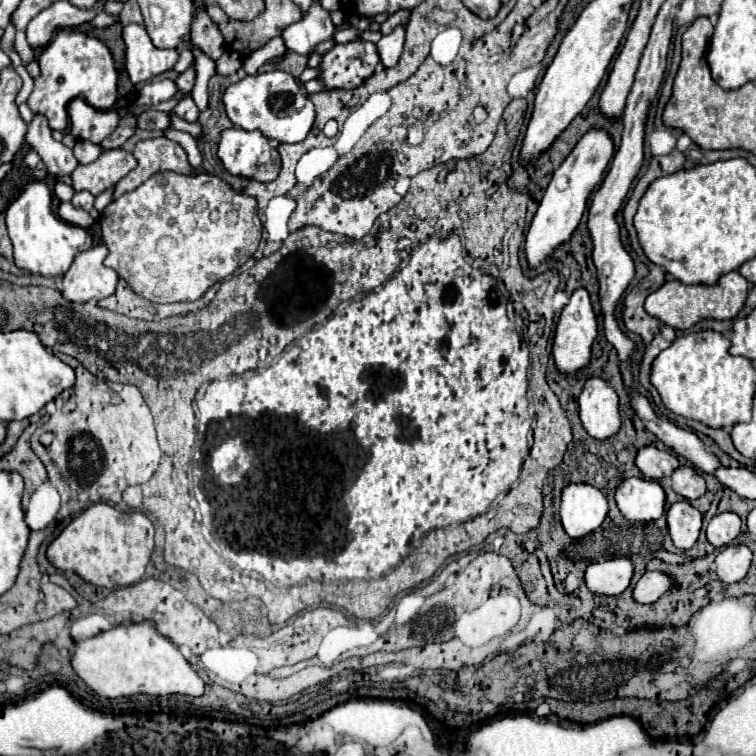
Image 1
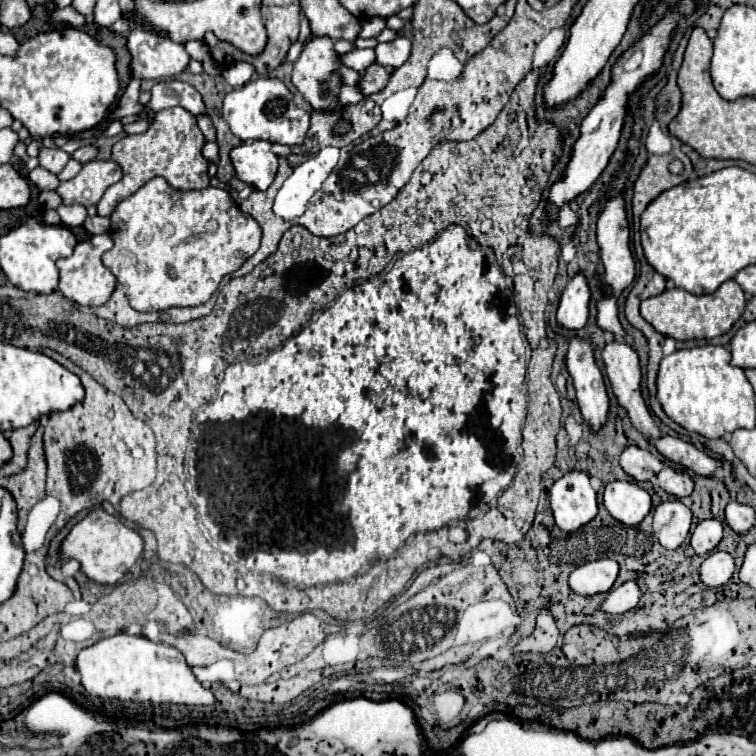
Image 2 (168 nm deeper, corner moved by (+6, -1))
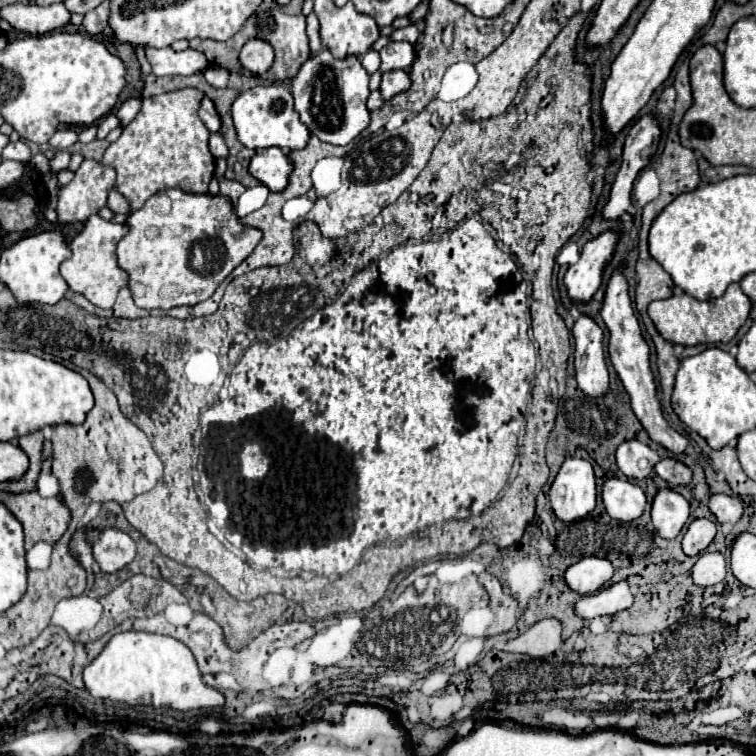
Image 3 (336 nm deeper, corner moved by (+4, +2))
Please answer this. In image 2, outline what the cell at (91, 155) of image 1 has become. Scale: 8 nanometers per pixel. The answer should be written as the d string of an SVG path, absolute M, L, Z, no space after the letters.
M71 158L69 162L67 162L67 166L61 170L61 174L59 174L59 180L71 180L71 178L75 178L77 174L79 174L79 170L81 170L81 162L77 162L75 158Z

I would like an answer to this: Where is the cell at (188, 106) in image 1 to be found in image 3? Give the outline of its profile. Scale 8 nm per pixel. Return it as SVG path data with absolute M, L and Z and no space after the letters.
M187 87L187 89L161 93L151 99L143 99L137 117L127 127L123 127L121 137L107 147L101 159L101 165L115 169L117 173L115 187L127 199L131 209L141 209L151 195L163 193L167 189L179 187L185 193L207 193L209 181L215 171L215 161L213 161L213 155L209 153L209 131L197 115L201 97L203 93L199 89Z

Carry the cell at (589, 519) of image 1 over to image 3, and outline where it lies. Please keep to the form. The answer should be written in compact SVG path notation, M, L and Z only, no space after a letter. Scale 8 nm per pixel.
M567 457L549 489L549 501L555 515L571 523L587 517L595 509L597 483L593 465L585 459Z

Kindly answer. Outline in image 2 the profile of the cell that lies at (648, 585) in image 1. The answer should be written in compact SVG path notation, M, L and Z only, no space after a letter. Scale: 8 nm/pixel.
M629 580L629 582L621 584L619 588L607 592L607 598L601 604L601 610L609 612L609 614L623 614L623 612L635 608L639 604L639 598L641 598L641 590L639 590L637 582Z

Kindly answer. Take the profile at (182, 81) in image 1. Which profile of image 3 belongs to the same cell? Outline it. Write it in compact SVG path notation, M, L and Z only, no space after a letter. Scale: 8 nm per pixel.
M203 99L201 107L199 107L199 117L205 123L205 127L209 129L209 133L217 133L221 129L221 121L219 121L219 113L213 105L211 99Z

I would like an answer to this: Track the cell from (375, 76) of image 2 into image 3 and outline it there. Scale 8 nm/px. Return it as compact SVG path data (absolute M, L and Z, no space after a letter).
M389 71L389 73L383 73L383 81L381 81L381 97L385 101L389 101L391 97L407 91L411 87L411 77L407 71Z

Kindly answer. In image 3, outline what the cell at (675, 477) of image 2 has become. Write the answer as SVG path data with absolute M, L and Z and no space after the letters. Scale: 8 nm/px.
M665 457L655 465L655 471L661 479L665 479L669 485L687 485L691 481L691 469L673 459L673 457Z

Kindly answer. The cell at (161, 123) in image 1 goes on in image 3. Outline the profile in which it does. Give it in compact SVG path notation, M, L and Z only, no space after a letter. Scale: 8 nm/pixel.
M107 115L107 117L103 117L101 123L97 125L97 137L103 139L103 137L105 137L111 129L115 129L115 127L119 127L119 119L117 119L115 115Z

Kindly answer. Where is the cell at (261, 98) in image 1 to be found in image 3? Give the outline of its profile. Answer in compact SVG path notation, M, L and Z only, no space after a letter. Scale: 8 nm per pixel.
M257 85L241 93L231 109L233 123L239 135L239 141L249 149L267 149L267 147L287 147L303 149L309 141L309 131L301 123L299 113L293 109L293 97L283 85Z

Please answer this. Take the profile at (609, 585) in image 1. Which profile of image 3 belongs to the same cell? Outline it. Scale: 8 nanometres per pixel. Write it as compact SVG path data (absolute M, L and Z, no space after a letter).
M585 557L579 563L567 567L565 581L571 591L579 595L591 595L601 585L605 585L613 577L613 567L607 559L599 557Z

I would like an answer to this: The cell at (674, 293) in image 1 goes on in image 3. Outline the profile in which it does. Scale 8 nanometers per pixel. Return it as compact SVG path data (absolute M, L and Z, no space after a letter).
M731 283L727 287L725 295L719 299L697 301L687 293L677 293L669 299L653 301L649 305L649 317L655 323L661 337L673 345L679 343L679 345L687 345L687 347L701 345L701 343L707 343L707 345L729 343L735 337L735 333L739 331L739 327L747 321L749 311L751 311L751 301L737 283Z

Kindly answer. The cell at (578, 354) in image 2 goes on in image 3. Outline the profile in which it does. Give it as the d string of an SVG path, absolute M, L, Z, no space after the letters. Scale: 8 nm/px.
M581 313L573 325L573 339L579 389L589 397L601 397L609 387L609 373L603 353L603 331L589 315Z

